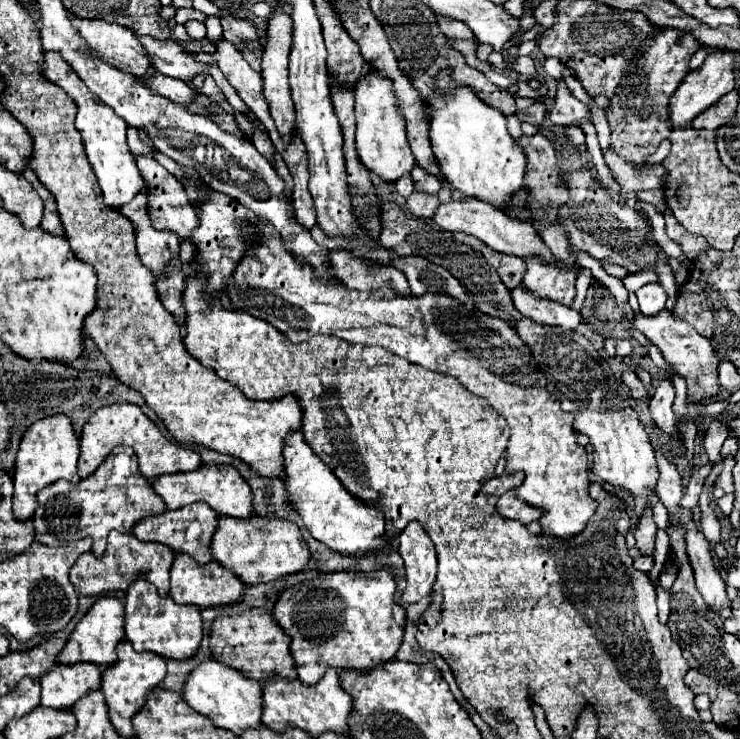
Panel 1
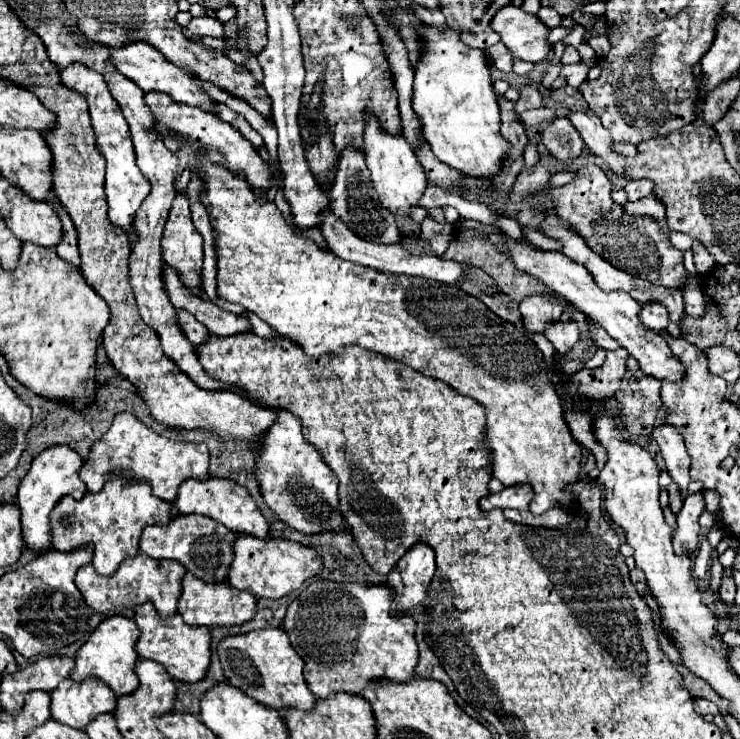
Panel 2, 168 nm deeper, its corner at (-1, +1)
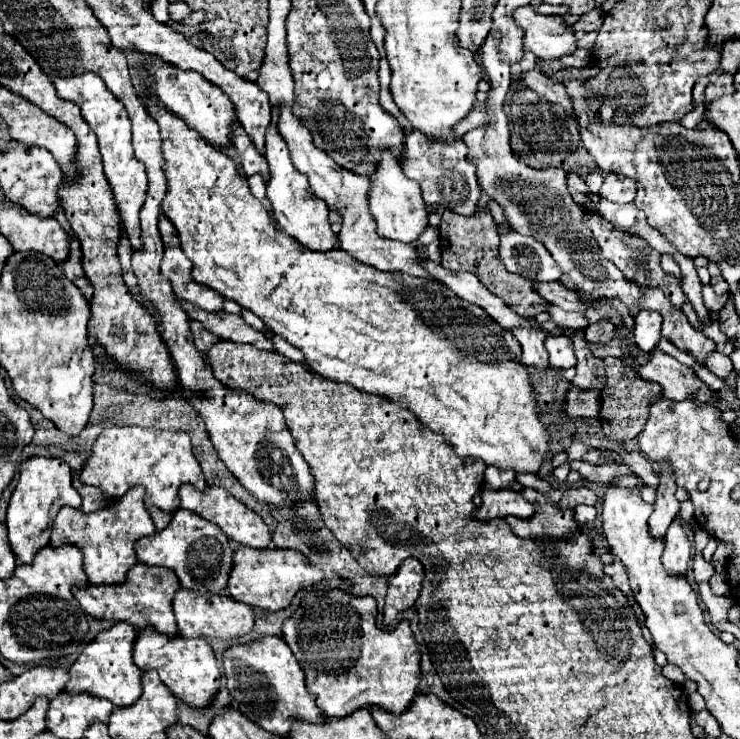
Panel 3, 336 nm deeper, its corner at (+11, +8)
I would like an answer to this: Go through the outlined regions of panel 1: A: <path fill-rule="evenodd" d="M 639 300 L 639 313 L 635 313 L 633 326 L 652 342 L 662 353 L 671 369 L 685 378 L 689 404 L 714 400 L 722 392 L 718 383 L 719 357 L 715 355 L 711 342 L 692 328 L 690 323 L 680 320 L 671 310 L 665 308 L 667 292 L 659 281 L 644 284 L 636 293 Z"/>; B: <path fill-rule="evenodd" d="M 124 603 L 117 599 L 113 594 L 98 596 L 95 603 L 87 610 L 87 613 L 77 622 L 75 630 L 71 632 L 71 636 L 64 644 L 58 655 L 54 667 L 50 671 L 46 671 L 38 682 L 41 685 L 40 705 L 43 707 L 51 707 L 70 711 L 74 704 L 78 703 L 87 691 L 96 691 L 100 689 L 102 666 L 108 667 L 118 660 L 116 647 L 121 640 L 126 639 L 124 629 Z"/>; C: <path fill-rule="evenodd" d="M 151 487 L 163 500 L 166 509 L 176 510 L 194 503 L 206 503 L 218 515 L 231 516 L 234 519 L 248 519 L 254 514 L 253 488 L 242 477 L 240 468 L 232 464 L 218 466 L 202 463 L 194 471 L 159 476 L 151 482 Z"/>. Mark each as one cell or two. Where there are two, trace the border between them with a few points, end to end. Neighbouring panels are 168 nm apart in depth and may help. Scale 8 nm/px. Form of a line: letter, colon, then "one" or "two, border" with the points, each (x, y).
A: two, border (665, 308), (653, 315), (646, 315), (640, 312)
B: two, border (58, 662), (94, 662), (101, 666)
C: one

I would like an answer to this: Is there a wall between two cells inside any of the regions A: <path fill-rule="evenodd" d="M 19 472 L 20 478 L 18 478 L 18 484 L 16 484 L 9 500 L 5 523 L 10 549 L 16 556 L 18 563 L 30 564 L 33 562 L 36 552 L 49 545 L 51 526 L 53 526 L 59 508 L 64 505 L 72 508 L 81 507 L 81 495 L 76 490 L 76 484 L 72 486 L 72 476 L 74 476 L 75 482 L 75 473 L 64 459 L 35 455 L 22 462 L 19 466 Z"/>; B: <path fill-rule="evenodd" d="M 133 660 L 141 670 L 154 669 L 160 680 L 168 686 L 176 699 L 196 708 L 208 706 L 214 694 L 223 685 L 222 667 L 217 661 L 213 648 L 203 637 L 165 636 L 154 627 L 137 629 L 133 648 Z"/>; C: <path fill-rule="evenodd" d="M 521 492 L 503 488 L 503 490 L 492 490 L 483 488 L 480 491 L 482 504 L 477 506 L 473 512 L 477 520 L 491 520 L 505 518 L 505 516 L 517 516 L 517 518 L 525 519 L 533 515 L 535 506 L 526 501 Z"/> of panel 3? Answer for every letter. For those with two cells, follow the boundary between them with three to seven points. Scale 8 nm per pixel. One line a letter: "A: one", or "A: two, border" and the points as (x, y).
A: one
B: one
C: one

